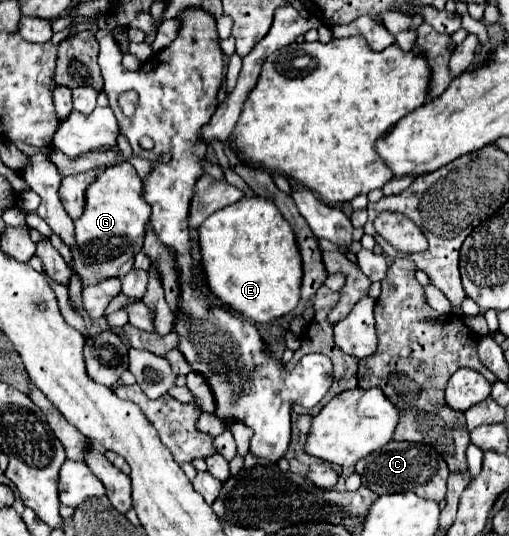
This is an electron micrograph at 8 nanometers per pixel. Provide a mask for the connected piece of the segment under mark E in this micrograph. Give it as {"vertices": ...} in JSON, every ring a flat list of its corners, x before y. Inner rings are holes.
{"vertices":[[242,198,204,220,198,228,202,272,208,290,236,314,254,324,272,322,300,302,302,264,294,232,272,200]]}

